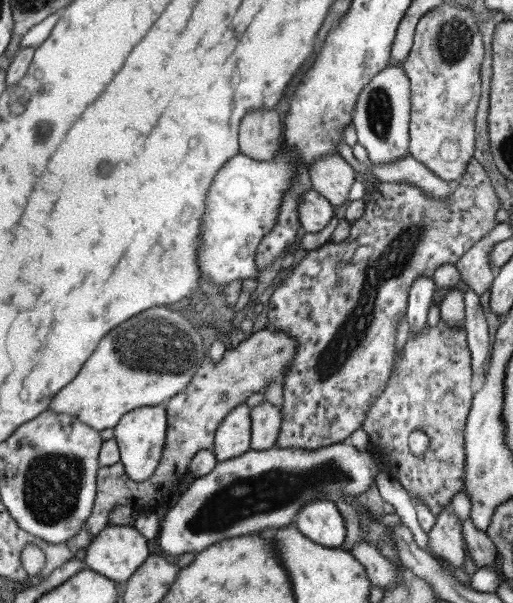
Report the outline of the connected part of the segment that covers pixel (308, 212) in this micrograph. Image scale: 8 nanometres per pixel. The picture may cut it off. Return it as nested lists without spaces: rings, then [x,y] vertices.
[[[313,189],[301,194],[297,213],[299,213],[300,227],[305,232],[319,232],[333,218],[332,204]]]

